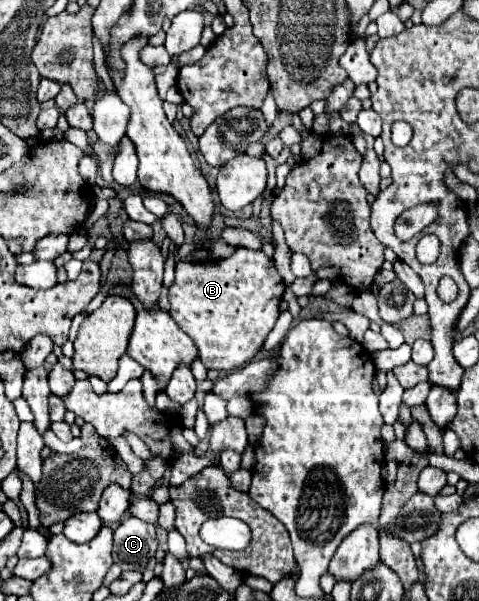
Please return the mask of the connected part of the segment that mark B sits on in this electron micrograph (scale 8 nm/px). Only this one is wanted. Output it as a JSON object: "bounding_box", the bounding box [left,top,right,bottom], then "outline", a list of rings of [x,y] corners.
{"bounding_box":[169,247,285,371],"outline":[[[239,247],[233,257],[215,263],[177,263],[175,283],[169,289],[169,315],[193,339],[199,349],[199,357],[207,369],[235,371],[247,361],[253,361],[259,353],[265,337],[269,335],[279,317],[279,303],[283,291],[285,283],[281,281],[275,263],[269,261],[263,251]]]}

